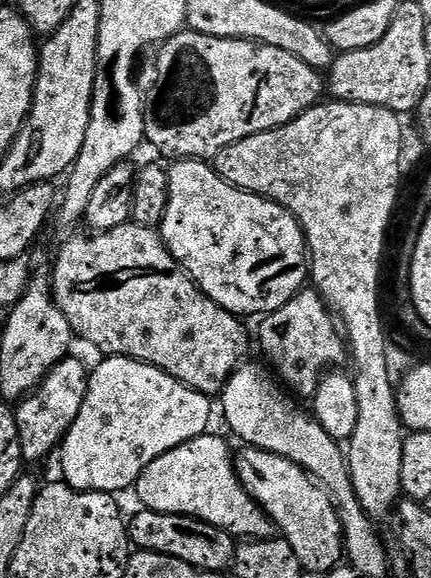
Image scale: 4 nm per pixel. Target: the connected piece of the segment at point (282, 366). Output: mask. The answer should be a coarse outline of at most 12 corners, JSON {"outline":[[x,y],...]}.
{"outline":[[316,290],[263,315],[256,344],[295,397],[347,359]]}

